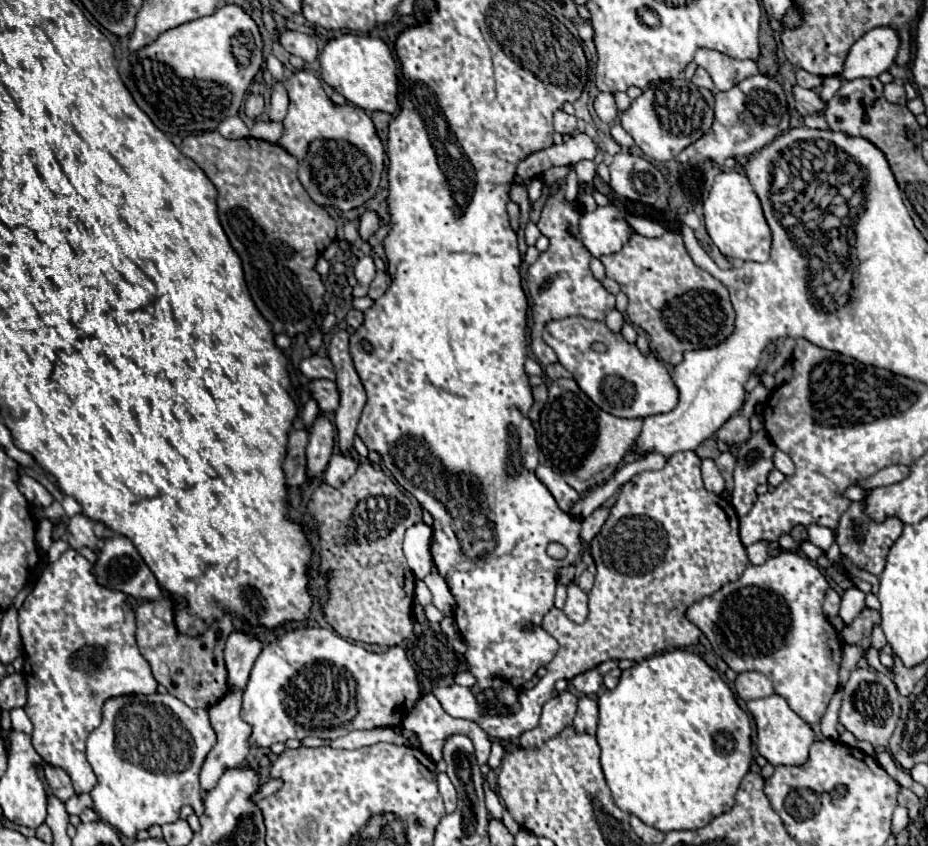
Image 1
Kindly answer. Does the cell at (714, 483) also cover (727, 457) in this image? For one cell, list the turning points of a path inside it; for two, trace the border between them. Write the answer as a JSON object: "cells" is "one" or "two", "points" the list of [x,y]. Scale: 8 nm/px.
{"cells":"two","points":[[715,461],[715,464],[717,465],[717,468],[719,469],[719,472],[721,473],[723,480],[725,481],[725,489]]}

